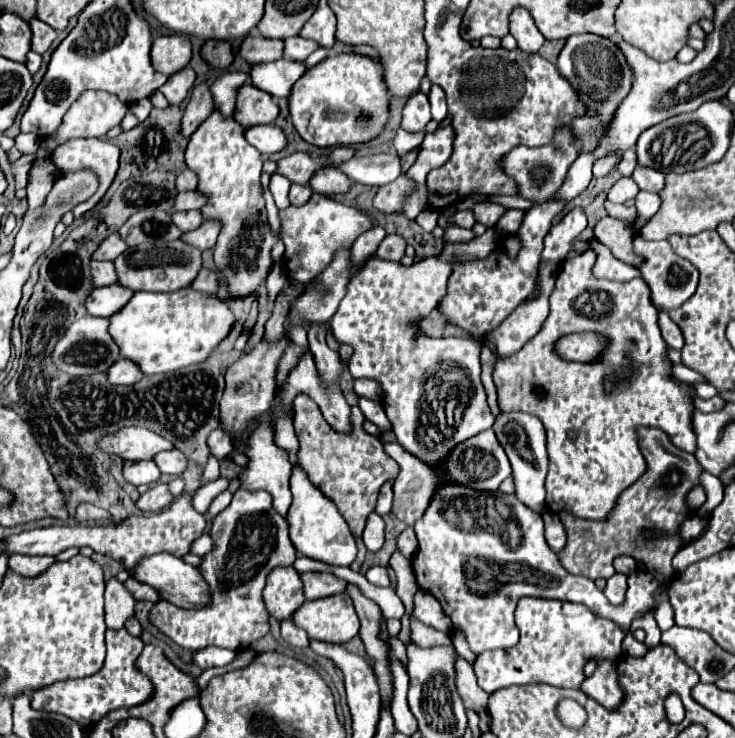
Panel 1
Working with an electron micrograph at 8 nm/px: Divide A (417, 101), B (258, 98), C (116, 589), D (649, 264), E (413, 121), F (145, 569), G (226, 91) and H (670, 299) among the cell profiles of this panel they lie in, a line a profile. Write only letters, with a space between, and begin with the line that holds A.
A E
B
C
D H
F
G

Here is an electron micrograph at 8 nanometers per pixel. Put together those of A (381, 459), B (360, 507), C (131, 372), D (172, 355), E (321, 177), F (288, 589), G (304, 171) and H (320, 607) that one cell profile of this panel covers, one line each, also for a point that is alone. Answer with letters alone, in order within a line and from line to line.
A B
C
D
E
F
G
H

